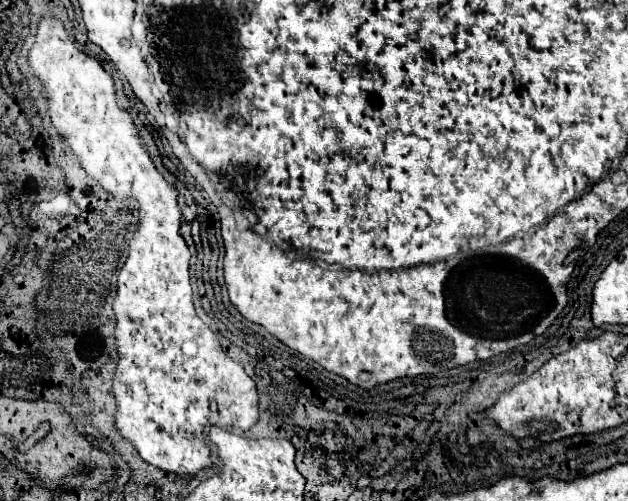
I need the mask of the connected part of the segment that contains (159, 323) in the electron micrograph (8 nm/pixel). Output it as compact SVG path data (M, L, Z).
M46 17L40 21L36 43L28 53L28 63L44 87L52 123L80 159L86 173L92 175L108 193L112 193L116 201L140 209L138 231L130 243L130 255L118 273L118 295L114 301L116 343L120 353L112 385L118 405L114 419L116 427L138 449L146 463L178 475L196 475L198 471L214 465L210 461L210 447L206 443L206 427L216 425L238 427L242 431L250 429L258 421L258 391L254 381L244 373L242 365L226 355L218 343L218 337L202 319L198 319L194 311L188 277L190 251L178 233L182 217L176 201L178 191L156 171L152 159L140 143L142 139L136 135L138 129L128 113L118 107L112 77L94 57L88 57L76 49L58 19Z

